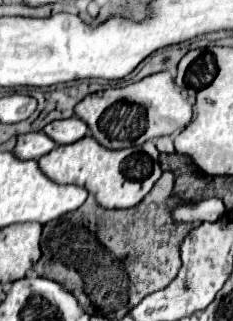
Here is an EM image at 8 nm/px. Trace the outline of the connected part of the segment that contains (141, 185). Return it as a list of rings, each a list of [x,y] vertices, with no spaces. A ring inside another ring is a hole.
[[[85,136],[75,144],[57,146],[55,150],[39,158],[39,168],[57,184],[75,184],[87,188],[89,194],[93,194],[105,208],[137,206],[163,174],[159,166],[159,152],[153,140],[135,148],[109,150],[101,146],[93,136]]]

